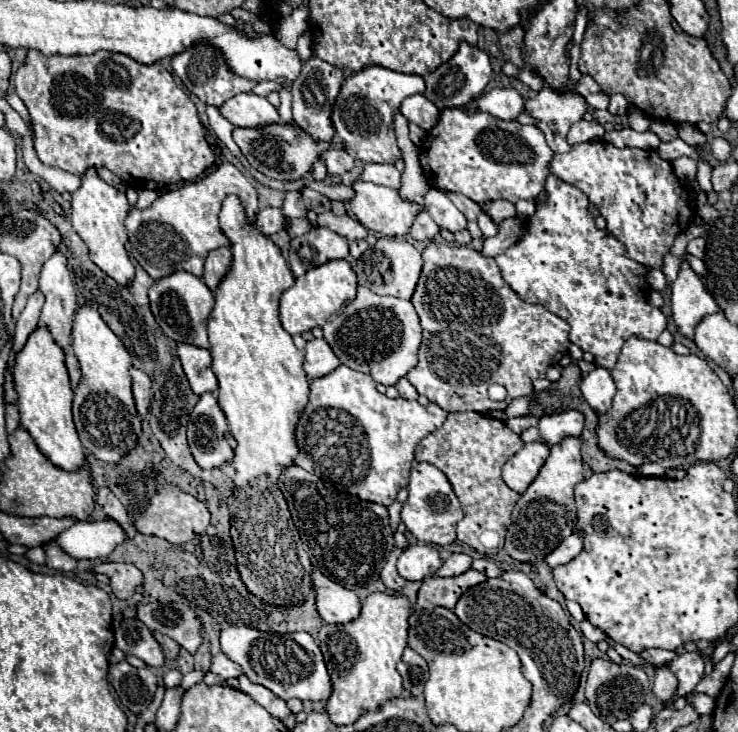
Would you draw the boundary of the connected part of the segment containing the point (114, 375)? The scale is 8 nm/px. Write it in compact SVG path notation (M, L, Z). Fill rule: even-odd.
M80 306L74 314L74 324L72 324L72 350L80 362L80 370L82 370L82 378L80 378L80 386L74 392L74 424L80 436L80 442L84 444L84 448L94 454L98 460L102 462L118 462L124 454L128 454L134 446L136 446L136 438L140 434L140 420L138 420L138 412L134 406L134 398L132 398L132 388L130 388L130 366L132 366L132 358L126 352L122 340L108 328L108 324L102 320L102 316L98 314L96 308L90 306Z

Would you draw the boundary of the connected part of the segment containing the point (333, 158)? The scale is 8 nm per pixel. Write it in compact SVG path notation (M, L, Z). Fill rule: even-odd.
M334 150L324 156L324 164L330 174L346 174L354 166L354 158L346 150Z

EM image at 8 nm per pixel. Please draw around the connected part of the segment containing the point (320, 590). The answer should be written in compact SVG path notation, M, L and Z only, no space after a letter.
M312 570L312 586L316 592L316 608L324 622L346 624L360 614L360 600L354 592L322 576L320 570Z

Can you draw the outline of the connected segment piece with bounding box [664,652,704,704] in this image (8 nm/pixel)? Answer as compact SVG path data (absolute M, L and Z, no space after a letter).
M684 652L674 662L670 662L670 668L678 678L678 690L672 700L666 700L664 704L684 698L694 690L694 686L704 678L704 658L700 656L700 652Z

